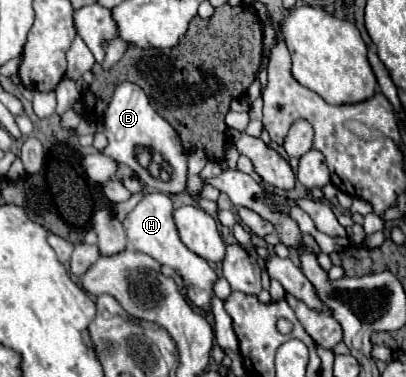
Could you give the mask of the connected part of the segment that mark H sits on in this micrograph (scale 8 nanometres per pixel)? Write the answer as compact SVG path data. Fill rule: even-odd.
M160 192L146 194L122 222L126 236L128 236L128 244L134 250L150 254L152 258L156 258L164 266L174 266L188 286L190 302L202 310L210 310L210 294L212 294L212 286L216 282L216 272L210 268L210 264L204 258L200 258L198 254L190 252L184 246L184 242L178 236L172 212L174 212L174 206L172 206L170 196L160 194Z

